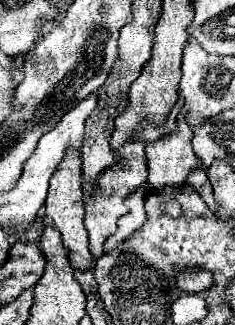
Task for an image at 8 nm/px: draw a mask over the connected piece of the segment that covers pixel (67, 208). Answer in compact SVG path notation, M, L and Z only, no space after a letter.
M67 154L63 162L59 164L59 170L55 170L55 176L51 176L49 192L45 200L45 218L47 222L61 232L63 246L69 250L71 266L75 270L87 270L93 262L91 252L87 250L87 230L83 226L83 180L81 180L81 158L79 154Z

